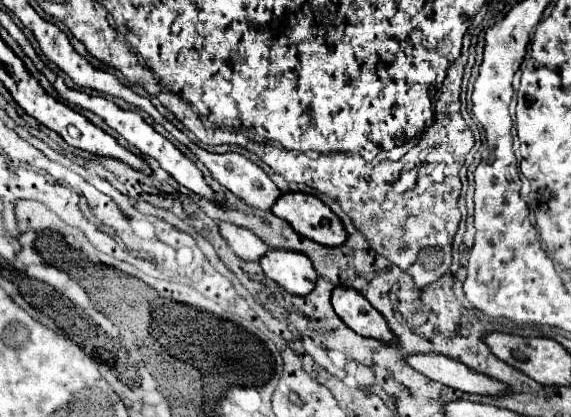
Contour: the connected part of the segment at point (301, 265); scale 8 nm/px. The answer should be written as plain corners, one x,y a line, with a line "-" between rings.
270,249
260,259
260,265
268,279
292,295
306,297
316,287
316,269
312,261
302,253

